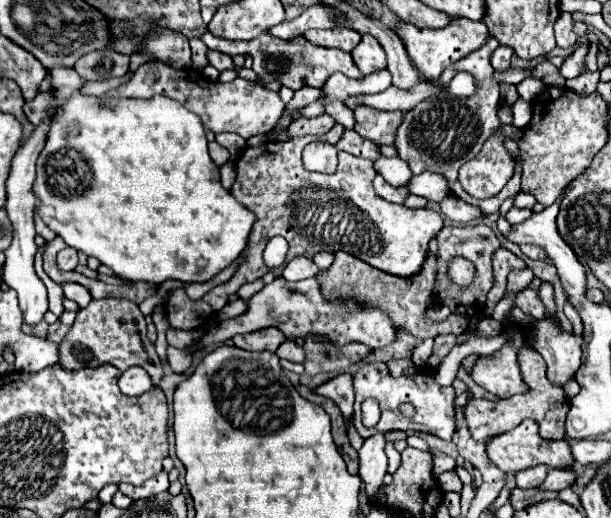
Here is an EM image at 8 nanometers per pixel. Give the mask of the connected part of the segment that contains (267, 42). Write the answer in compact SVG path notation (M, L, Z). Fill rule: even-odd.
M260 35L254 41L222 41L220 49L228 55L240 55L240 53L250 53L254 59L254 73L260 77L262 85L268 85L270 81L278 81L284 87L290 89L300 89L304 85L310 87L322 87L324 79L328 79L332 73L344 73L346 77L362 77L362 73L356 69L350 53L340 51L340 49L328 49L328 47L316 47L314 43L308 43L302 35L296 39L288 39L288 43L284 43L284 39L276 39L274 35Z

